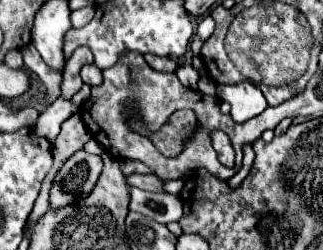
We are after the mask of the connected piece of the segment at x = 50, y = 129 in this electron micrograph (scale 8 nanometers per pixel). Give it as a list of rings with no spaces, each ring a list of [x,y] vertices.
[[[58,97],[48,109],[44,109],[40,113],[38,123],[36,123],[38,135],[42,135],[44,139],[50,139],[50,143],[52,143],[60,133],[60,125],[76,113],[78,113],[78,105],[74,101]]]

